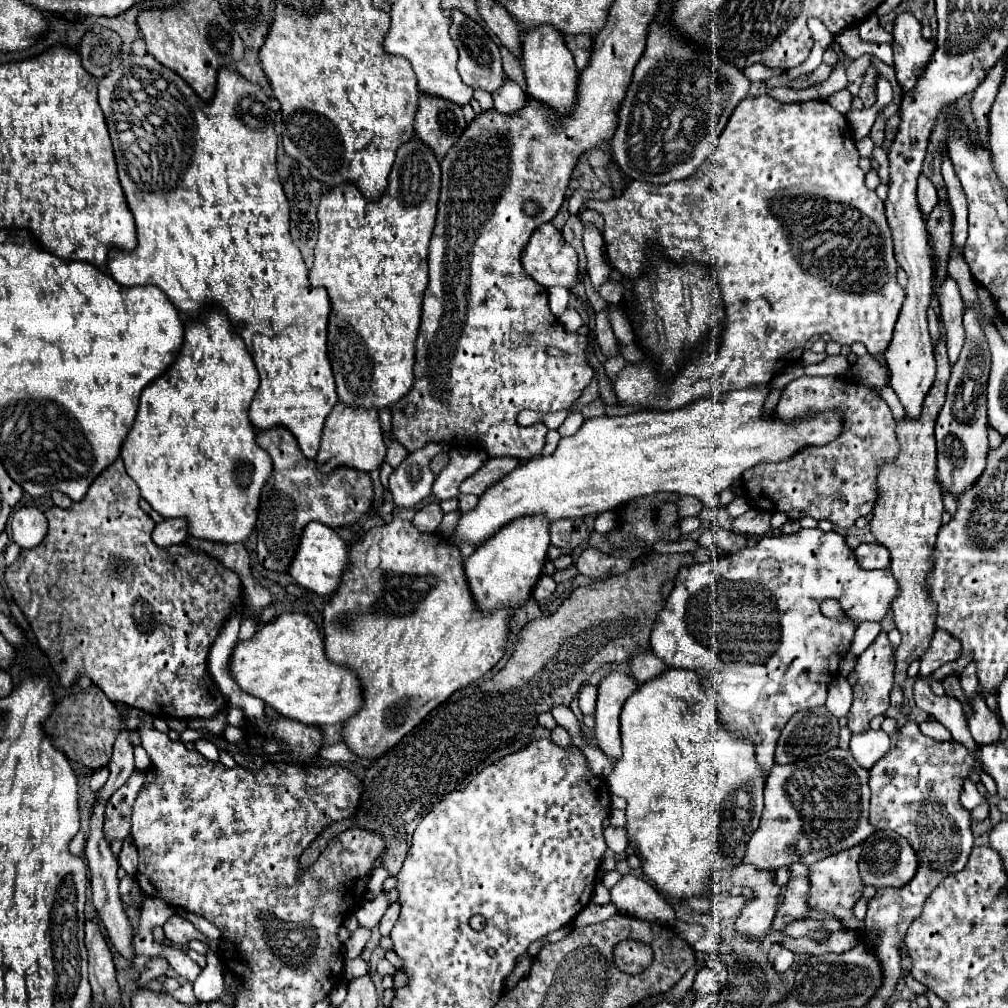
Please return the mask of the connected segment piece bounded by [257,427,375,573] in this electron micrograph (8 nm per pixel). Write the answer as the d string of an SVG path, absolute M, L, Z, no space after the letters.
M273 427L257 433L257 443L273 459L273 475L261 493L261 507L257 519L257 553L265 569L287 573L297 553L297 543L303 529L311 521L319 521L329 527L349 527L357 523L373 505L373 483L371 477L355 469L337 469L331 475L321 475L315 461L309 461L295 437L285 427Z

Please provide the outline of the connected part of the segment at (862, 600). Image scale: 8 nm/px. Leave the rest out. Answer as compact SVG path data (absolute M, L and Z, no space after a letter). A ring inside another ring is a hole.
M799 529L793 535L763 535L759 539L759 543L755 547L745 547L737 553L729 553L717 561L707 561L707 563L693 563L689 567L683 567L679 571L679 575L675 577L675 587L665 603L665 607L659 611L657 621L653 625L651 631L651 649L657 653L659 659L663 659L663 663L667 667L687 667L687 669L699 669L699 673L703 677L707 677L707 683L715 687L715 691L721 697L721 717L725 721L725 725L729 725L731 729L737 729L741 733L749 733L755 741L755 749L757 749L757 761L761 763L761 767L767 771L769 767L773 767L773 749L777 745L777 739L781 735L781 729L785 727L785 723L789 721L789 717L801 709L809 709L815 705L823 705L827 699L827 685L829 681L839 673L839 661L849 653L849 647L853 643L853 635L859 623L863 621L883 621L883 617L889 613L891 603L895 601L899 589L897 589L897 581L893 577L893 573L887 571L865 571L857 559L853 549L845 543L845 537L835 533L835 531L821 531L821 529ZM825 599L835 599L841 605L843 611L843 619L829 619L821 613L819 605Z

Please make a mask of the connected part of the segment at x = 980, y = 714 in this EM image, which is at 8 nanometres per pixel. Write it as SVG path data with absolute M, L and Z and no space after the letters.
M977 693L971 701L971 711L967 715L967 723L969 723L969 731L975 739L977 745L987 745L987 743L995 743L1001 737L1001 723L997 719L997 715L987 707L985 697L981 693Z

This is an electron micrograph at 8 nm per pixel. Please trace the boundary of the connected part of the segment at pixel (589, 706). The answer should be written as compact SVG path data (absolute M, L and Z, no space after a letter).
M585 685L581 691L579 691L579 707L581 711L587 715L587 713L593 713L595 711L595 701L597 701L597 685Z

